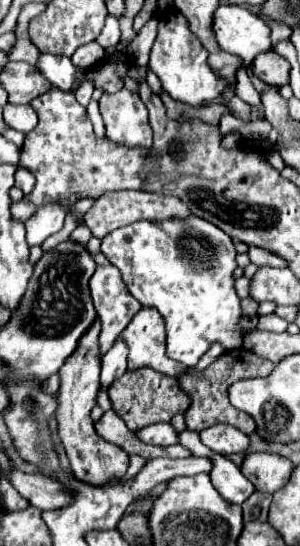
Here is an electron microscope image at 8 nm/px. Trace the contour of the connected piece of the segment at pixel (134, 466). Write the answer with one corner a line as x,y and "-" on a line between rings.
130,455
129,456
129,467
127,469
127,473
119,479
121,483
123,481
129,481
129,479
133,479
133,473
138,473
139,470
144,466
146,460
143,459
141,456
138,455

